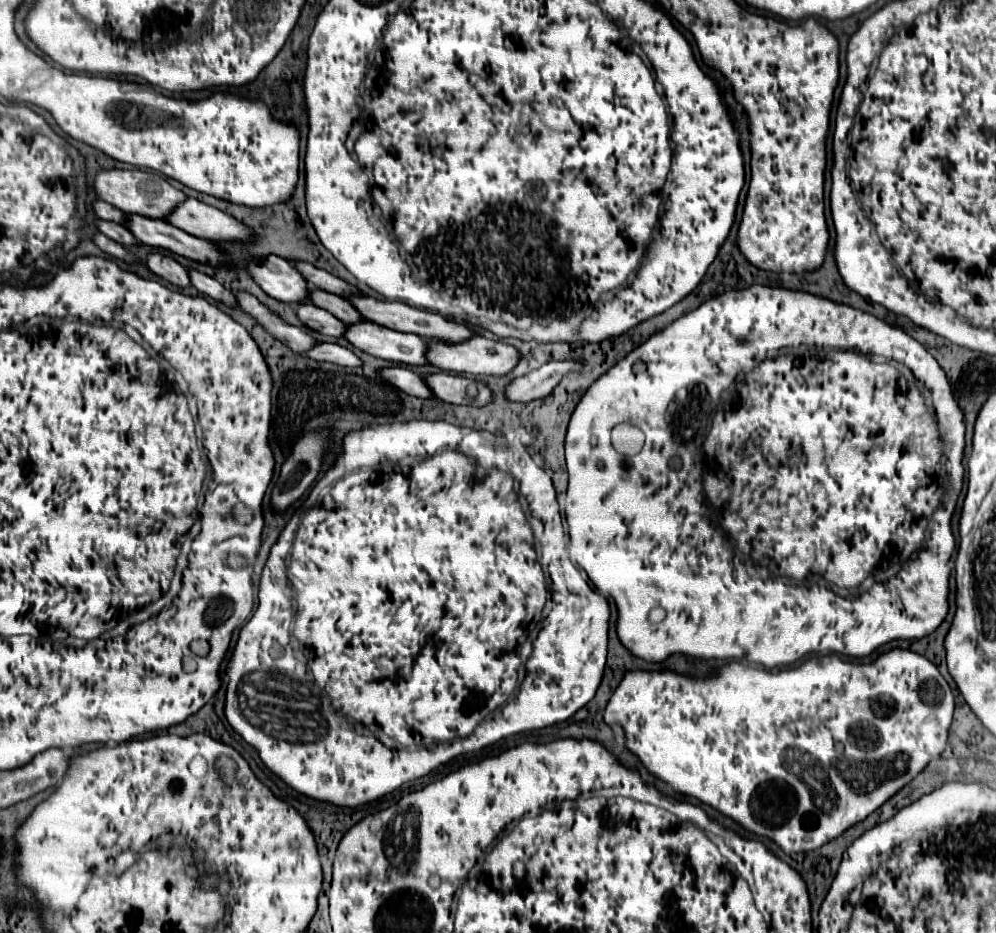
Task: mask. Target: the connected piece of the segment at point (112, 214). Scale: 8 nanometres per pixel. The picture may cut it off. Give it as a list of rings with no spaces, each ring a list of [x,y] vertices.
[[[99,199],[93,201],[93,213],[101,219],[109,219],[109,221],[115,221],[115,223],[123,223],[123,219],[125,219],[125,213],[121,209],[117,209],[117,207],[113,207],[105,201],[99,201]]]

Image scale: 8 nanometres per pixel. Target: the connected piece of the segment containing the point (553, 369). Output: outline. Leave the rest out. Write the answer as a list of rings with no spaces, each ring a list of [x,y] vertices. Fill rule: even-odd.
[[[551,361],[539,367],[537,371],[531,371],[523,377],[515,377],[505,387],[505,397],[515,403],[527,403],[533,399],[547,397],[561,381],[561,377],[569,371],[579,367],[571,361]]]

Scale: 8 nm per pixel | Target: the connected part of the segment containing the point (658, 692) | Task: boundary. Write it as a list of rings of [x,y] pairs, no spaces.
[[[891,649],[889,653],[879,655],[873,663],[849,663],[843,661],[837,655],[825,655],[825,657],[811,657],[809,661],[801,663],[799,667],[781,669],[781,671],[765,671],[765,669],[753,669],[741,663],[729,663],[719,669],[717,677],[713,679],[691,679],[679,673],[671,671],[629,671],[619,687],[615,689],[611,701],[605,709],[605,723],[609,725],[621,725],[625,729],[627,737],[627,749],[635,753],[641,763],[659,779],[669,783],[675,791],[697,797],[699,801],[715,807],[723,815],[735,819],[745,829],[773,839],[781,849],[789,853],[797,851],[811,851],[827,841],[839,837],[845,829],[851,825],[863,821],[869,813],[873,813],[877,807],[881,807],[903,783],[909,783],[923,767],[937,755],[943,753],[947,743],[947,731],[953,717],[953,691],[943,679],[943,675],[937,671],[933,663],[929,663],[925,657],[907,651],[907,649]]]

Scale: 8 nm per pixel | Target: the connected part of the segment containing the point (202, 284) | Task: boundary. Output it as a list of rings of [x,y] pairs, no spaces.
[[[187,269],[187,271],[189,271],[189,277],[191,277],[191,285],[193,285],[195,289],[199,289],[203,295],[209,295],[209,297],[213,297],[213,299],[217,299],[217,301],[223,301],[223,303],[229,305],[229,307],[237,307],[233,293],[227,291],[221,283],[217,283],[217,281],[211,279],[209,275],[199,273],[199,271],[195,271],[195,269]]]

